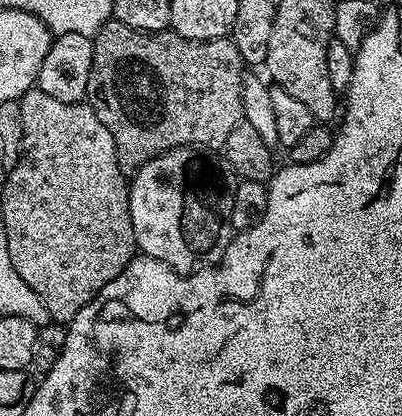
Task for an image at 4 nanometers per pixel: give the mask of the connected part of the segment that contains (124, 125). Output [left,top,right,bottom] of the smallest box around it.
[85,18,245,174]

